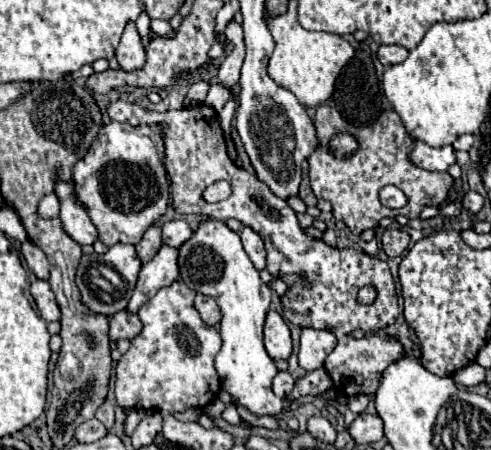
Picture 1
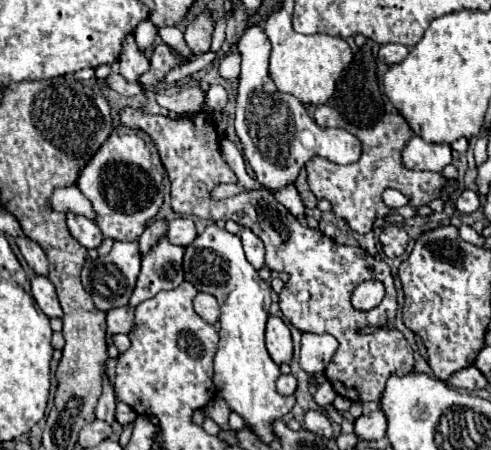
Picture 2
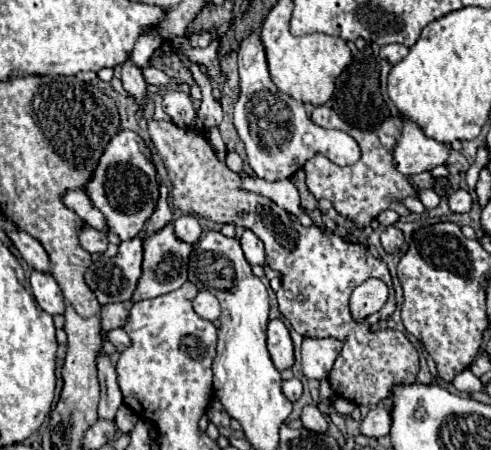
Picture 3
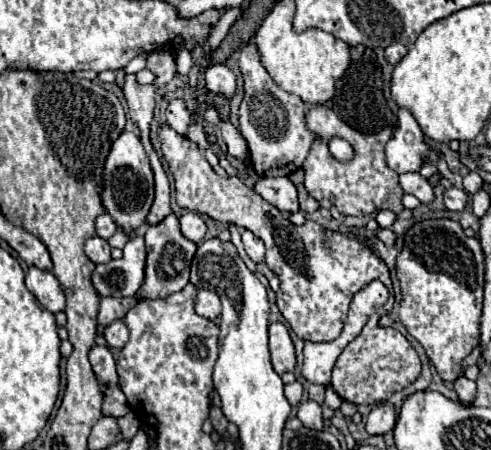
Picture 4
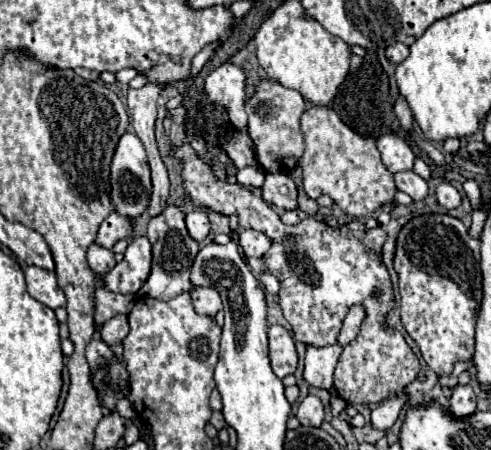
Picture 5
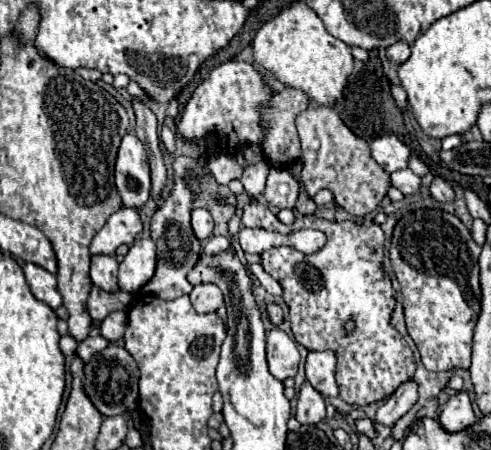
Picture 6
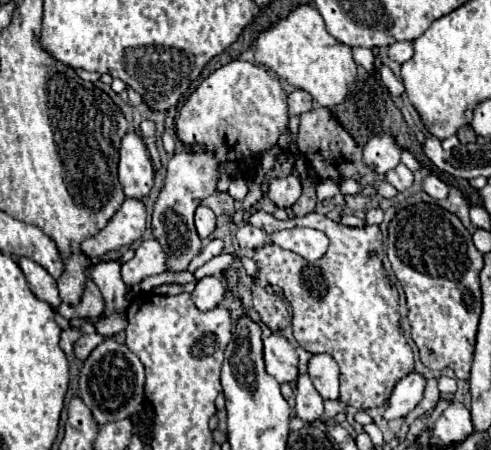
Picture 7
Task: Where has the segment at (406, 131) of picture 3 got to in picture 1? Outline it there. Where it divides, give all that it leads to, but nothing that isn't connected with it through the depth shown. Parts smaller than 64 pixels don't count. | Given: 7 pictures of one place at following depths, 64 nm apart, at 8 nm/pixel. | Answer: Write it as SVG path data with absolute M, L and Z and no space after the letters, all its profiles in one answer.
M416 140L414 150L410 152L410 160L412 160L412 164L416 164L418 168L424 168L424 170L446 172L448 166L452 166L456 162L456 156L454 156L452 146L432 148L432 146Z

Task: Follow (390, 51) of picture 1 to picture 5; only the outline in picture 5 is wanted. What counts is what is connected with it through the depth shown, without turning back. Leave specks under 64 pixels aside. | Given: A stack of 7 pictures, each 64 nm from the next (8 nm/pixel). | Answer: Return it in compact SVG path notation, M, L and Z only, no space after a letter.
M396 42L396 44L392 44L392 46L386 48L386 56L388 56L388 60L392 64L400 64L408 56L408 46L404 46L402 42Z

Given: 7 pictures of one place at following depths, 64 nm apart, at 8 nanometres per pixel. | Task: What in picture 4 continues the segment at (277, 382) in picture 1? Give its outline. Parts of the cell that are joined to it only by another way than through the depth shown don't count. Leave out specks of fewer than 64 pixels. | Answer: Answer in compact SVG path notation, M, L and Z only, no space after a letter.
M300 382L288 384L288 386L284 388L284 392L286 392L286 398L288 398L288 402L290 402L292 406L296 406L296 404L300 402L300 398L302 398L302 384L300 384Z

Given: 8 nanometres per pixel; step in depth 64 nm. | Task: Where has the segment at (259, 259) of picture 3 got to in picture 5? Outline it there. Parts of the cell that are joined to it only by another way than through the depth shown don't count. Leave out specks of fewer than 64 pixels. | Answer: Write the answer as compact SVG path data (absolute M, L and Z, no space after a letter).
M240 230L238 234L240 234L240 246L244 248L246 256L258 256L260 258L272 246L272 240L268 240L268 236L264 236L264 232Z

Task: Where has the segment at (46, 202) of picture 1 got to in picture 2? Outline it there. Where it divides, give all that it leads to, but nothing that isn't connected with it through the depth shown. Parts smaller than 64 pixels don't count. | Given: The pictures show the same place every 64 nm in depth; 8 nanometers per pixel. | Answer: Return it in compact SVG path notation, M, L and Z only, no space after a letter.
M76 186L56 188L50 196L50 206L60 212L76 212L78 216L88 216L88 220L96 220L96 212L92 204Z

